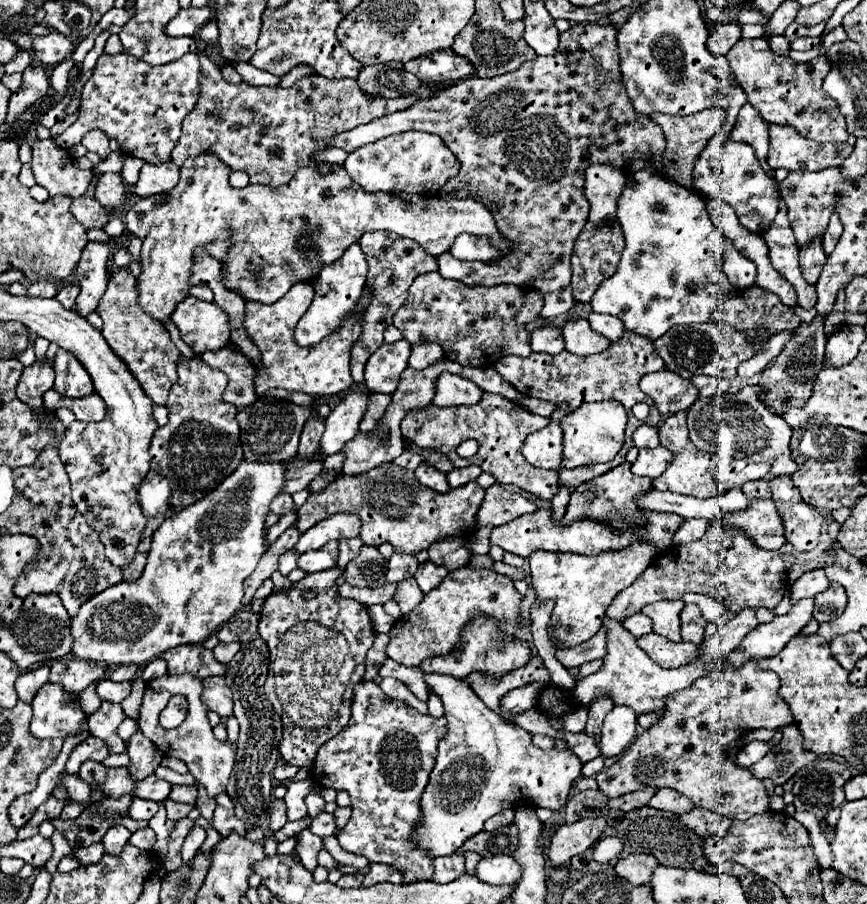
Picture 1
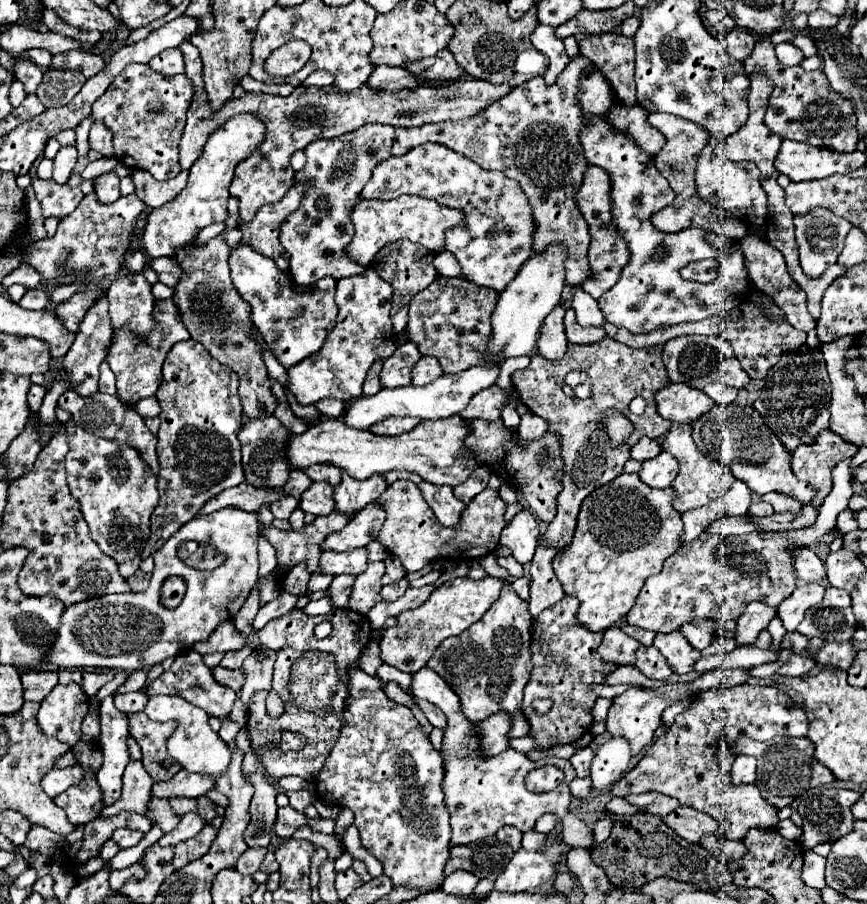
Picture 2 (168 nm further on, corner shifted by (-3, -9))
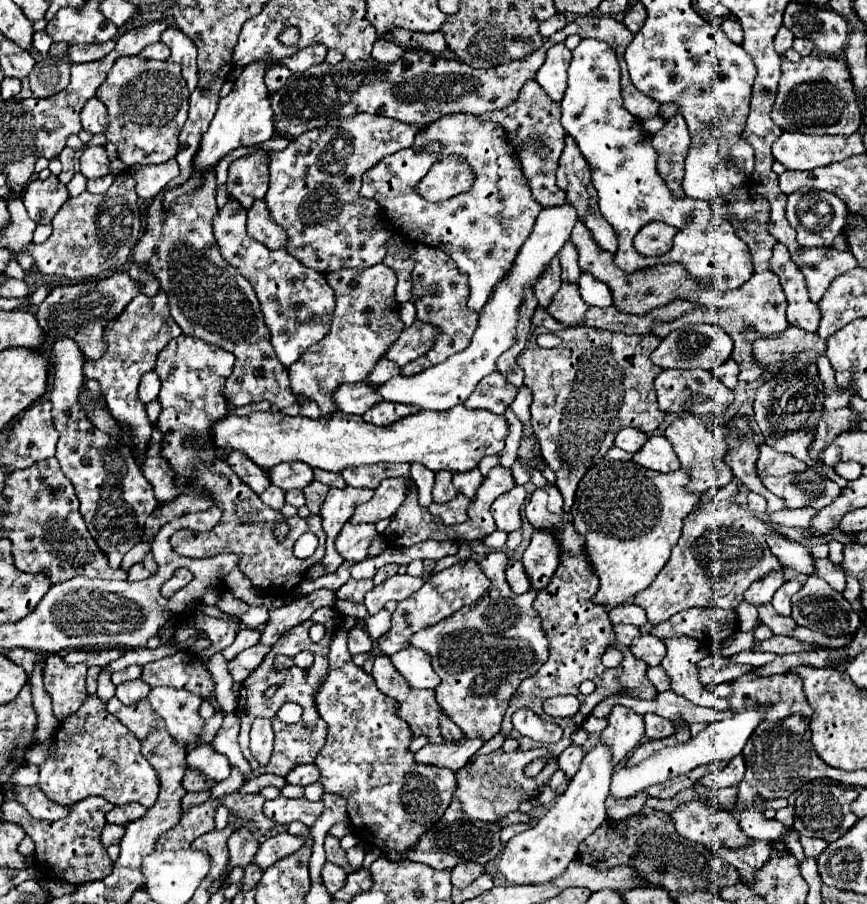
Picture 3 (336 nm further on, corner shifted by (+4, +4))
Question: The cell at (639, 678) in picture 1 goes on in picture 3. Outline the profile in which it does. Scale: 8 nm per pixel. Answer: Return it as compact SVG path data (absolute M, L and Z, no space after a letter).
M616 705L616 707L612 707L612 713L608 715L606 721L608 721L608 725L602 731L602 741L612 747L612 765L618 765L632 753L632 749L636 749L640 745L640 741L644 737L644 717L624 705Z

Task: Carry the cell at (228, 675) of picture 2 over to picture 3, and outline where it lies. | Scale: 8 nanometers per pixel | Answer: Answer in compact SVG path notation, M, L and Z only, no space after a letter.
M254 645L250 649L244 649L240 655L236 655L232 661L228 661L228 671L236 683L242 683L264 659L264 655L270 651L270 647Z

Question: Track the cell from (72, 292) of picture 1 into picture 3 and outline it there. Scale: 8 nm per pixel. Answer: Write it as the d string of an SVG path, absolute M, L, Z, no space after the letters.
M114 273L106 279L88 279L84 283L74 285L58 285L50 291L50 295L38 305L38 325L44 329L46 337L70 337L78 343L84 359L98 359L104 353L102 331L108 321L112 321L128 301L140 291L140 283L136 283L128 273Z

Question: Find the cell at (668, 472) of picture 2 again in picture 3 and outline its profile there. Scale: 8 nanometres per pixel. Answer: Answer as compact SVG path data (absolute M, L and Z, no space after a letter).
M664 435L650 437L644 443L644 447L638 453L634 453L632 461L646 467L646 469L660 471L660 473L670 473L670 471L680 469L678 457L676 457L670 441Z

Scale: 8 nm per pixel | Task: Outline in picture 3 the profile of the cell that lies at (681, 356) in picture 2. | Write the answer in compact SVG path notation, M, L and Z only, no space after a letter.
M690 323L684 325L682 329L676 329L668 333L662 343L656 347L656 351L650 355L652 363L656 363L662 369L714 369L730 359L732 353L732 339L730 335L716 327L716 325L706 325L706 323Z

